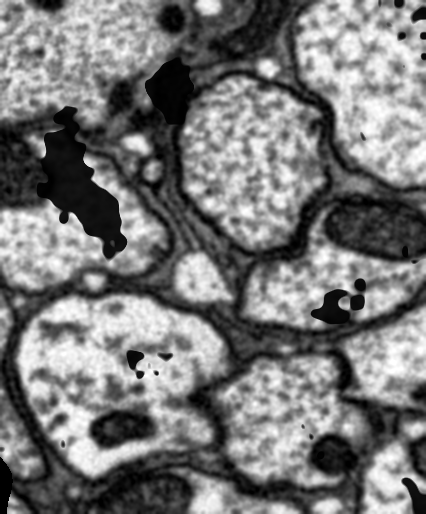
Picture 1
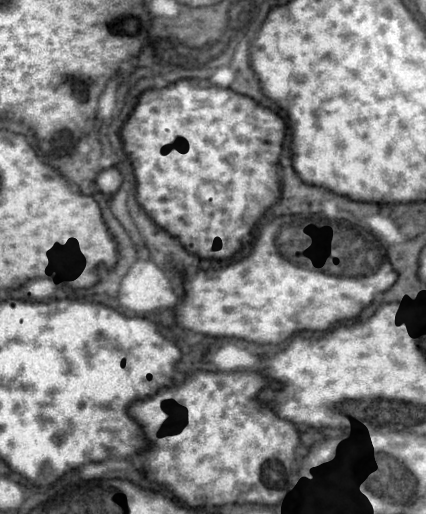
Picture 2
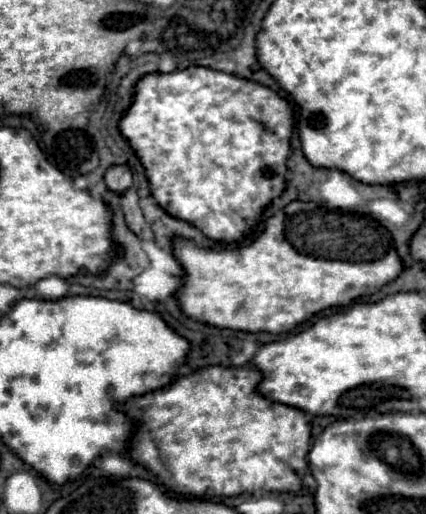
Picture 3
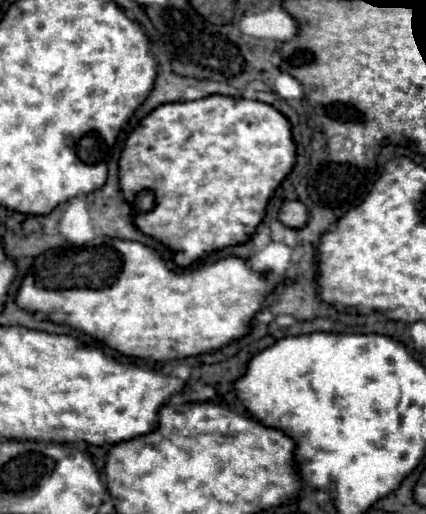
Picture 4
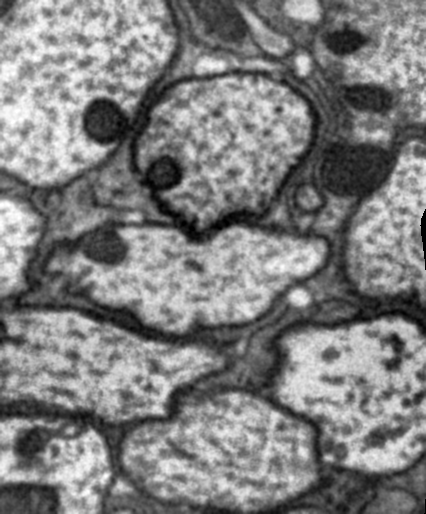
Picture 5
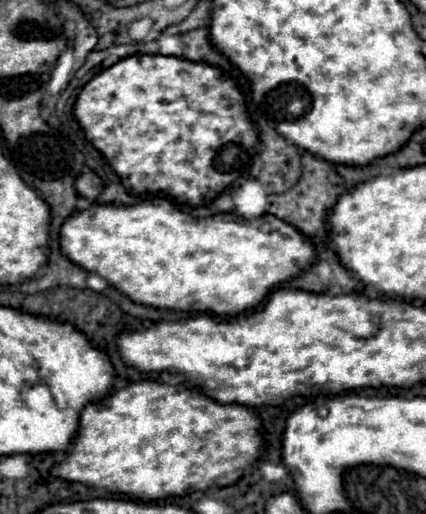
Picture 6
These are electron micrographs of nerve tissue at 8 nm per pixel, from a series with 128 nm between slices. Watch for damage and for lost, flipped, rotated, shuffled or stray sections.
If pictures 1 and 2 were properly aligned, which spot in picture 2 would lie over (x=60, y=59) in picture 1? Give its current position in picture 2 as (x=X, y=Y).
(x=30, y=65)

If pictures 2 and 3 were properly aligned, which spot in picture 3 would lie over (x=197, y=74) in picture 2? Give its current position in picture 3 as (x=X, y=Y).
(x=214, y=67)

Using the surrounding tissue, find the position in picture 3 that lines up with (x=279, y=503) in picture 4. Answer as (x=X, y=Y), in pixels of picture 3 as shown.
(x=120, y=469)

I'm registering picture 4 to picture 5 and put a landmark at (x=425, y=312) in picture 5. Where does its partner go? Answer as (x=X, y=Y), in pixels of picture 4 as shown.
(x=423, y=326)

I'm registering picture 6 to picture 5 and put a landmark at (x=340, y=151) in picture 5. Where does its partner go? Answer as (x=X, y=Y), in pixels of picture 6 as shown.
(x=64, y=139)

